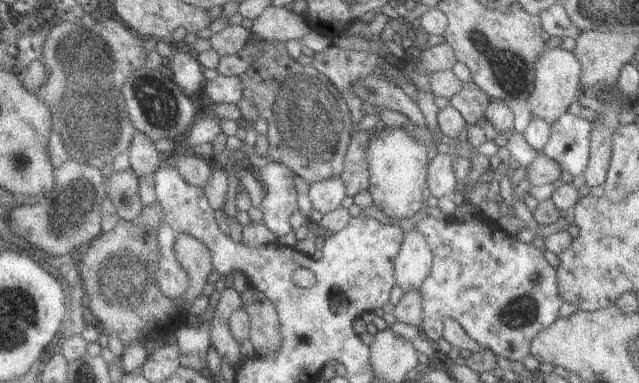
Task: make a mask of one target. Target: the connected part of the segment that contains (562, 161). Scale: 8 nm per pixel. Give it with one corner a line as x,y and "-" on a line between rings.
564,112
549,125
549,136
537,153
553,159
562,172
578,175
589,161
591,122

